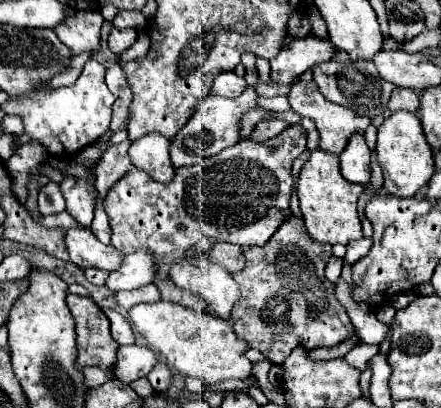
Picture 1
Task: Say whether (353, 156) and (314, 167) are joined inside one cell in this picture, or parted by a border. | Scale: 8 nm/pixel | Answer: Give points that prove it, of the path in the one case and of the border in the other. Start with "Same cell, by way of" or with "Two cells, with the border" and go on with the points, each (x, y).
Two cells, with the border (339, 156), (339, 170), (341, 171), (341, 174), (344, 176), (344, 179), (346, 179), (346, 181), (349, 181), (350, 183), (355, 183), (366, 187)

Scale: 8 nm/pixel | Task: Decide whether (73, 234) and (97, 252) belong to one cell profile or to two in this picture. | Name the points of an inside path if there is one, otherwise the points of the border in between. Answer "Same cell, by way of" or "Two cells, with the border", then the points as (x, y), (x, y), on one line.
Same cell, by way of (84, 247)

